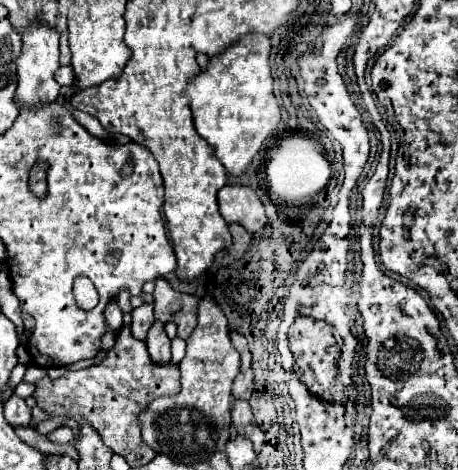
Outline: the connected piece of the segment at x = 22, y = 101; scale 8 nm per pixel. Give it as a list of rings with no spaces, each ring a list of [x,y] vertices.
[[[35,24],[27,28],[27,32],[21,32],[23,38],[23,52],[17,58],[17,92],[15,92],[15,104],[19,108],[41,108],[49,106],[57,100],[61,86],[55,80],[55,72],[59,70],[59,32],[53,28],[47,28],[43,24]]]

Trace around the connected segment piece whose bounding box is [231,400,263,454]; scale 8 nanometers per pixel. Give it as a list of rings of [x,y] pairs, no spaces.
[[[237,400],[233,404],[231,418],[233,418],[233,426],[235,426],[237,434],[243,436],[243,438],[247,438],[247,440],[251,440],[255,454],[259,454],[261,452],[261,446],[263,446],[263,432],[255,424],[255,418],[251,414],[251,406],[247,402],[239,402]]]

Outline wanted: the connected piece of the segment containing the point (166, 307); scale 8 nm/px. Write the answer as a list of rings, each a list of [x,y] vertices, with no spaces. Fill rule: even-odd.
[[[165,278],[155,280],[155,318],[161,322],[175,322],[177,336],[187,340],[197,326],[199,298],[183,292],[175,292]]]

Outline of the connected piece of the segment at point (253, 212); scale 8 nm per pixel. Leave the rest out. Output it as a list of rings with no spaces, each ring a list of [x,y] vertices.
[[[227,184],[217,194],[219,212],[227,224],[241,224],[249,234],[265,228],[265,208],[253,188],[241,184]]]

